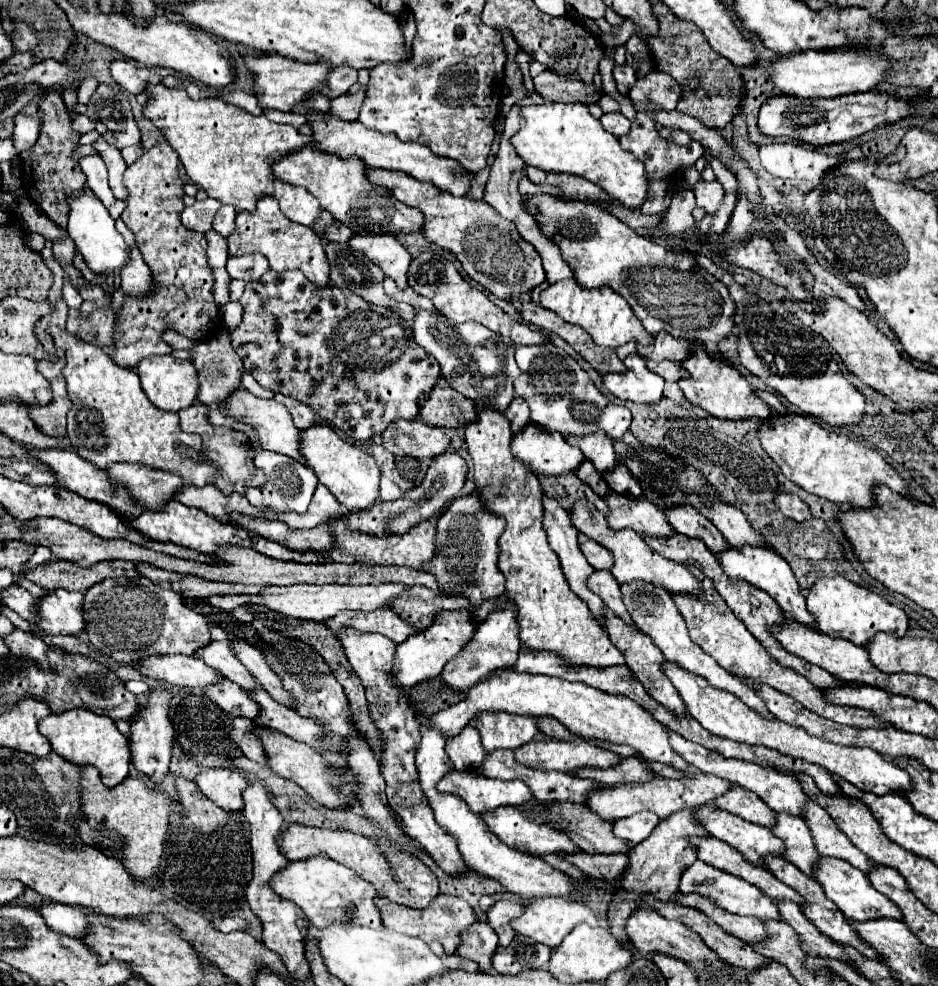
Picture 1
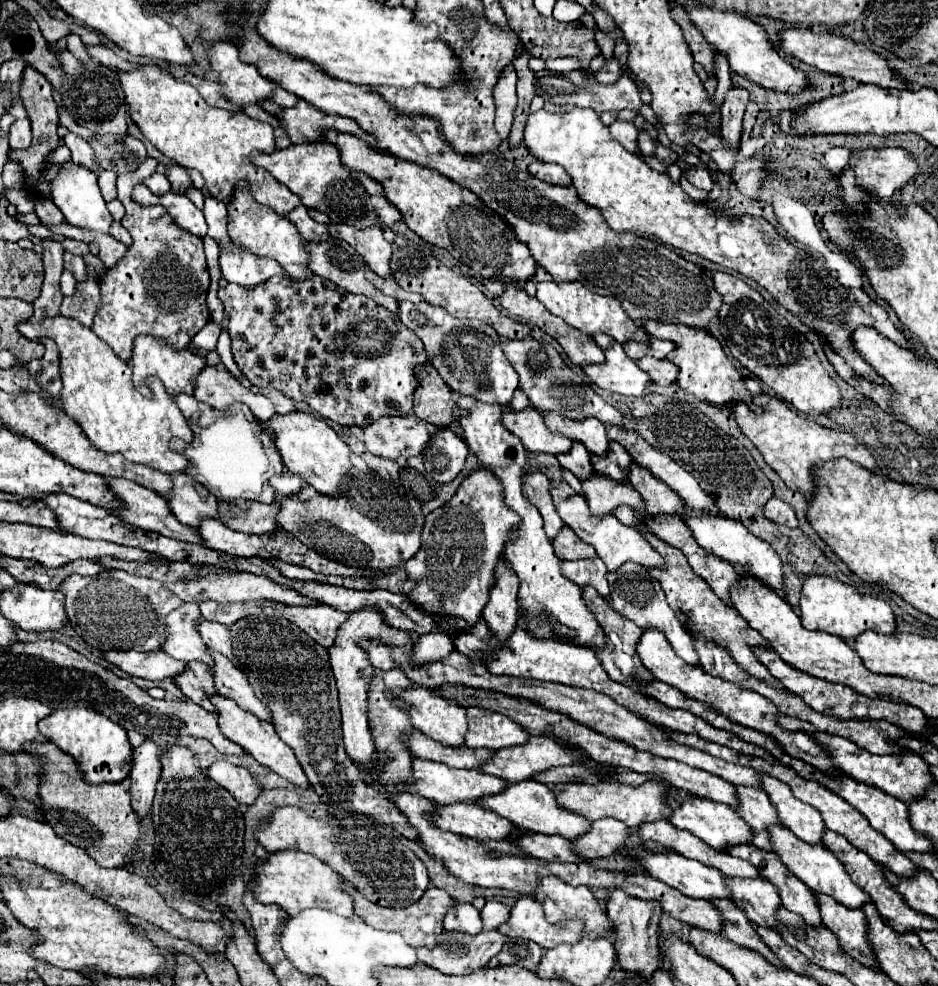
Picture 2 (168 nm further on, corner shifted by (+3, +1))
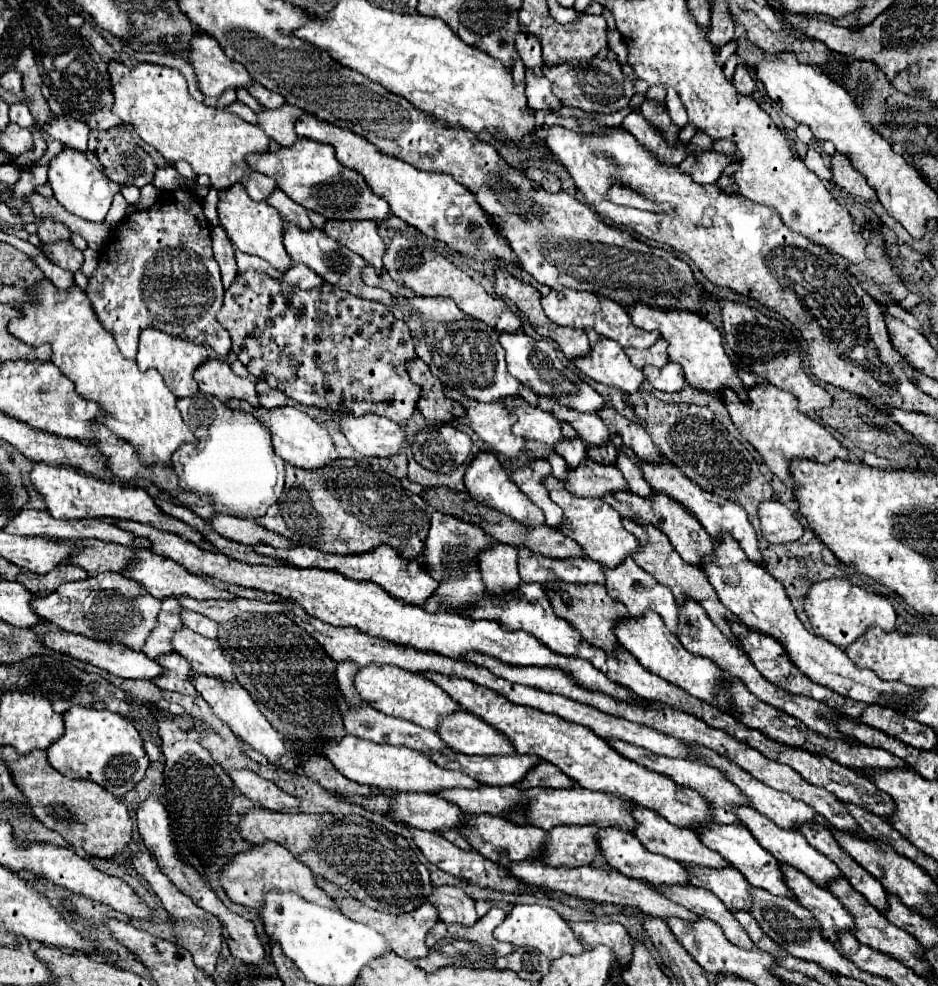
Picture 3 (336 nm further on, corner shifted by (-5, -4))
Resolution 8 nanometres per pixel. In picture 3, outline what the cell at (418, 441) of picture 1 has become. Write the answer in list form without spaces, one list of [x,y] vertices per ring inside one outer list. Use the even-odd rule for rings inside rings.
[[[336,412],[334,416],[340,422],[340,430],[346,434],[348,442],[364,456],[392,458],[400,448],[410,444],[406,430],[390,418],[380,418],[374,414],[352,418],[342,412]]]

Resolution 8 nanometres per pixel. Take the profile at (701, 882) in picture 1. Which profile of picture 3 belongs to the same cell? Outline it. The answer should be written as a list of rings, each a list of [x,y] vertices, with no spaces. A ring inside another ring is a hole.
[[[602,828],[600,830],[600,850],[604,852],[608,864],[622,872],[628,878],[644,880],[652,886],[688,886],[690,884],[690,872],[684,864],[664,858],[662,854],[650,854],[632,832],[624,832],[618,828]]]

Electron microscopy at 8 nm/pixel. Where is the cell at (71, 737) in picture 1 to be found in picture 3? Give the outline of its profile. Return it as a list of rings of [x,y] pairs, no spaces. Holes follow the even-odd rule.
[[[70,708],[64,712],[64,736],[50,744],[48,762],[68,778],[92,780],[114,796],[124,796],[142,778],[150,764],[136,726],[106,708]]]

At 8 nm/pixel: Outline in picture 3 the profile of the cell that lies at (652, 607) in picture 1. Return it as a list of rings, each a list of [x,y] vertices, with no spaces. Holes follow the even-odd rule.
[[[628,556],[628,560],[624,560],[624,564],[620,564],[620,568],[614,568],[614,570],[604,568],[604,574],[606,574],[606,590],[608,590],[608,594],[614,600],[622,602],[628,608],[632,618],[640,618],[640,616],[644,616],[644,612],[652,610],[652,612],[660,614],[664,624],[666,624],[666,628],[672,634],[676,634],[676,628],[678,628],[678,606],[674,602],[672,592],[664,584],[660,584],[654,576],[644,572],[630,556]]]

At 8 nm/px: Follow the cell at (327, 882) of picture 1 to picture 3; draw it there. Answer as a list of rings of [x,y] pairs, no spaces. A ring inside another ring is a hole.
[[[276,842],[252,846],[252,850],[238,854],[220,874],[220,882],[226,890],[226,894],[230,896],[230,900],[234,900],[236,904],[242,904],[242,906],[250,906],[250,908],[258,910],[264,906],[266,892],[294,892],[308,902],[338,910],[336,900],[330,898],[322,888],[318,888],[316,880],[318,880],[318,876],[306,864],[302,864],[292,852],[288,852],[286,848],[282,848]]]

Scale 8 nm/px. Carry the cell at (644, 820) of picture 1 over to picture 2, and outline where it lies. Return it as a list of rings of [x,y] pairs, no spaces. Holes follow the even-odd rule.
[[[598,819],[592,823],[588,835],[572,841],[572,851],[582,859],[600,859],[618,853],[628,837],[628,827],[618,819]]]

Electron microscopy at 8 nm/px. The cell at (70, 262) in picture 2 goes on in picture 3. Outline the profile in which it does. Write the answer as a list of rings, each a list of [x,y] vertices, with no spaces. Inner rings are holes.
[[[56,242],[56,244],[40,244],[40,250],[48,260],[58,264],[64,270],[78,272],[82,266],[82,252],[72,246],[72,242]]]

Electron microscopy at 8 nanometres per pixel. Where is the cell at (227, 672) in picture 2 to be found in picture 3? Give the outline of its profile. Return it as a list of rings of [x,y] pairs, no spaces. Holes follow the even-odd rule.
[[[182,628],[172,638],[172,648],[176,648],[178,654],[186,656],[198,674],[206,674],[224,682],[236,682],[232,664],[226,660],[216,640],[204,638],[190,628]]]

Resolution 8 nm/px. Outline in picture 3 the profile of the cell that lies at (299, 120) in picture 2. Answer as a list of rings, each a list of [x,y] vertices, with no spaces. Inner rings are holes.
[[[284,102],[276,110],[264,108],[262,112],[258,112],[258,124],[280,146],[292,146],[298,140],[298,134],[294,130],[294,126],[306,114],[308,112],[304,112],[302,108],[296,108],[288,102]]]

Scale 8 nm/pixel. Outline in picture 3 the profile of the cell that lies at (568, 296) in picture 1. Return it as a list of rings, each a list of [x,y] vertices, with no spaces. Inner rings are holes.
[[[552,290],[548,296],[542,298],[542,308],[546,312],[546,316],[560,326],[570,326],[570,328],[578,328],[578,330],[596,330],[598,334],[616,340],[622,348],[648,348],[652,346],[660,334],[654,332],[646,332],[638,326],[632,324],[628,312],[624,308],[620,308],[620,304],[612,304],[612,300],[604,300],[604,296],[596,296],[592,292],[578,292],[578,290]]]

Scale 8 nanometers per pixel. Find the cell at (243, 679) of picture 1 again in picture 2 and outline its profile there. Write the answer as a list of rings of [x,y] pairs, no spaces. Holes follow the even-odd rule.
[[[184,603],[172,611],[168,615],[168,635],[160,649],[180,661],[212,663],[208,647],[196,631],[196,621],[200,621],[200,617],[202,615],[196,603]]]

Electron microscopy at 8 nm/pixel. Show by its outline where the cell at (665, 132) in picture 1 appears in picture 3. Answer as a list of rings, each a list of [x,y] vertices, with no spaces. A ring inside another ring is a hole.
[[[714,4],[712,6],[712,24],[710,24],[708,40],[712,40],[712,46],[722,48],[732,38],[734,38],[732,20],[728,20],[728,16],[724,16],[724,8],[720,8],[720,4]]]

